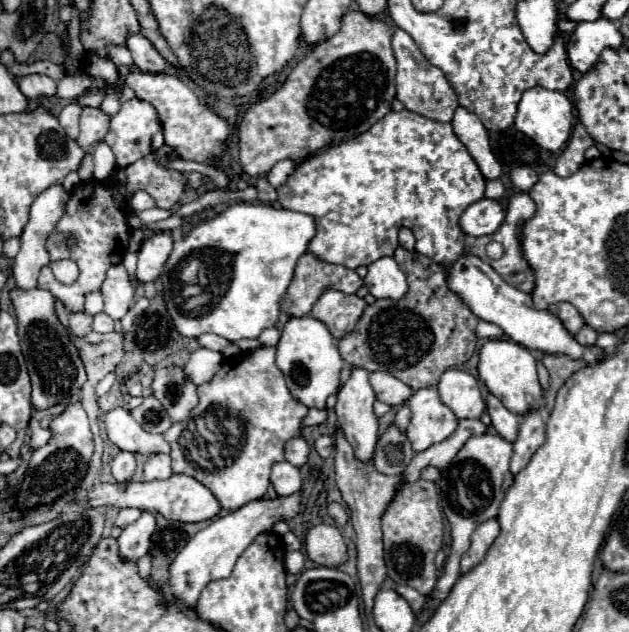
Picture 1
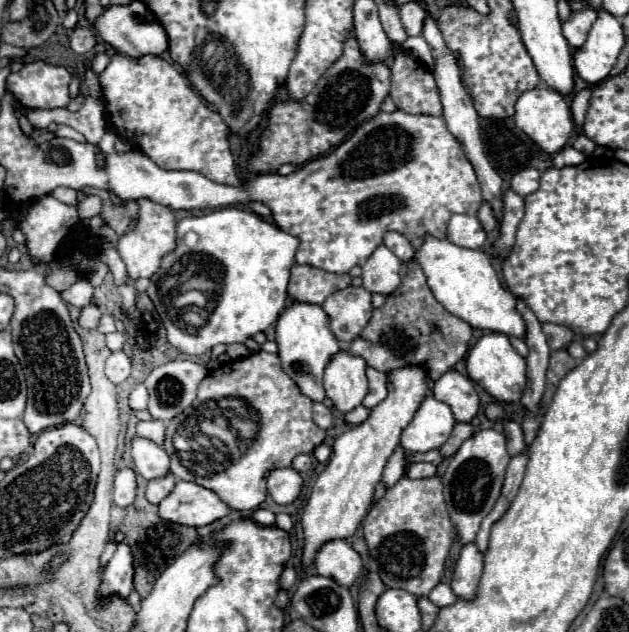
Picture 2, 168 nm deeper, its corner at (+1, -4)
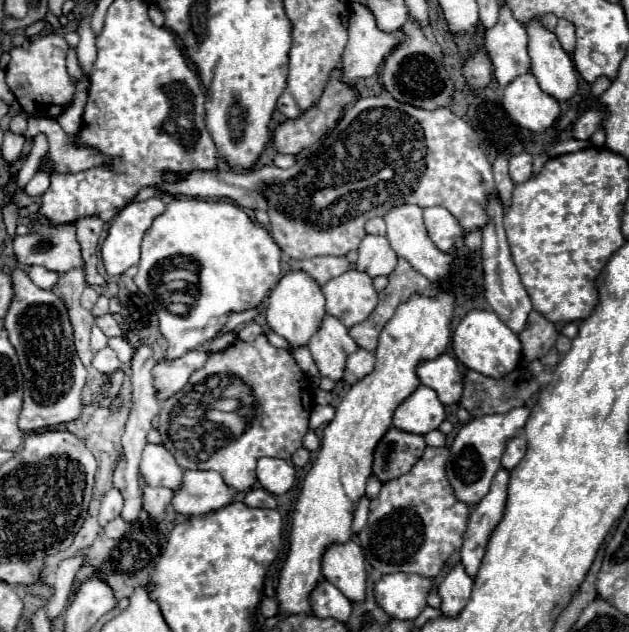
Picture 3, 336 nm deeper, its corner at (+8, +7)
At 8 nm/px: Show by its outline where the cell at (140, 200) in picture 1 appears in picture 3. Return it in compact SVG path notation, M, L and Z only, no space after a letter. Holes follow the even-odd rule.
M151 197L147 201L141 203L129 203L123 211L117 213L115 221L109 227L107 239L101 245L101 255L103 255L103 263L109 275L121 275L125 273L131 265L139 263L141 257L141 241L147 233L147 229L151 227L151 221L155 217L159 217L159 213L163 213L163 209L167 207L167 201L159 201L159 197Z

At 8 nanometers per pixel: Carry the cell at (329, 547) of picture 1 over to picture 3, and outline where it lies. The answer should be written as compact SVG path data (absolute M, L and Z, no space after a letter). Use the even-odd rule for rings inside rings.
M353 539L347 543L331 543L323 555L321 571L347 599L365 599L365 557Z

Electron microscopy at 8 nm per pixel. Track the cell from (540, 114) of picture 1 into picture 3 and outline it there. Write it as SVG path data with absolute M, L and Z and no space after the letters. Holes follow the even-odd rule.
M525 73L505 87L503 107L513 121L533 133L545 133L561 115L561 105L543 93L533 73Z

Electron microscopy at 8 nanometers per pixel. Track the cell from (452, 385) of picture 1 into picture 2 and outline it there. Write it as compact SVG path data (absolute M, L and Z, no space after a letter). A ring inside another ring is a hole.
M456 370L444 372L434 382L432 392L436 400L446 402L452 408L456 422L470 422L480 408L480 398L476 394L474 382Z

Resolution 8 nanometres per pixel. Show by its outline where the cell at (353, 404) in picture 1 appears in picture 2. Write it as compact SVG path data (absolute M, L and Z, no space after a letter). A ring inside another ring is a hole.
M346 348L336 352L326 364L324 390L340 412L348 412L364 400L368 388L364 370L366 360L350 354Z

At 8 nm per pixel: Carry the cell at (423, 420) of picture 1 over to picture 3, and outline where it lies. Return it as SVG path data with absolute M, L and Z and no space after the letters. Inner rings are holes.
M419 385L397 409L393 415L393 427L407 433L425 435L441 425L445 419L443 403L437 393L425 385Z

